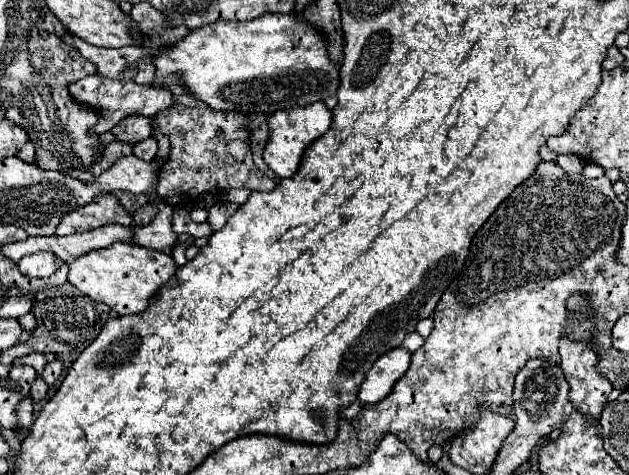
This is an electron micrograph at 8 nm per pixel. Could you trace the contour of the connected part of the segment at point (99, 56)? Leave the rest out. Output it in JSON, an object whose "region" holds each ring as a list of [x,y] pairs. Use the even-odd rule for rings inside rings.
{"region":[[[63,36],[65,44],[71,44],[85,60],[95,64],[97,74],[105,78],[117,78],[127,64],[139,64],[139,58],[143,56],[143,46],[127,46],[127,48],[99,48],[93,44],[87,44],[75,36]]]}

